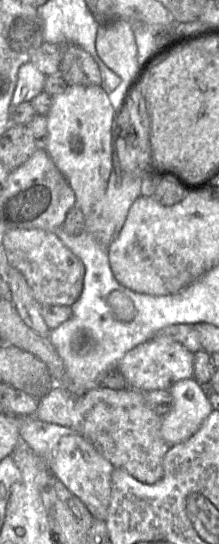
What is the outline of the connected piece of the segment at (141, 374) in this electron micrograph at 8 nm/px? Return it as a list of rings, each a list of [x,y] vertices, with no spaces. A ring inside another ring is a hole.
[[[168,337],[152,338],[128,351],[115,370],[123,375],[128,388],[143,393],[152,390],[169,390],[176,382],[193,378],[194,353],[180,342]]]

